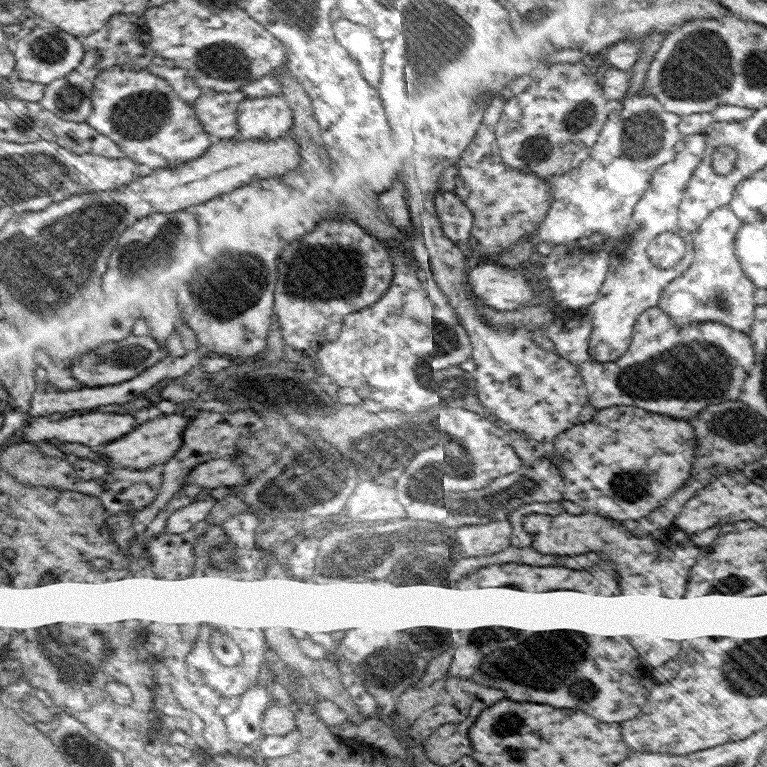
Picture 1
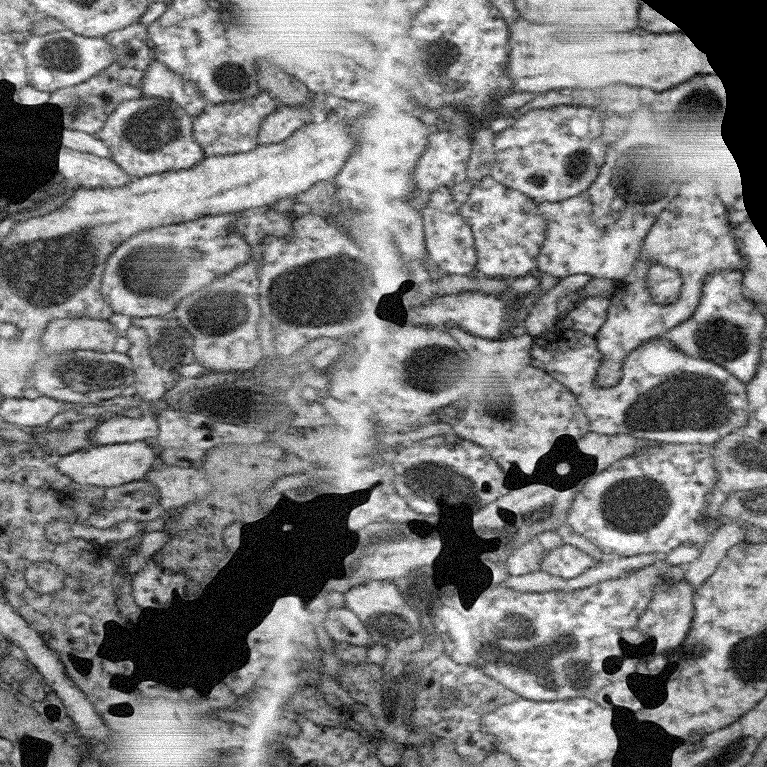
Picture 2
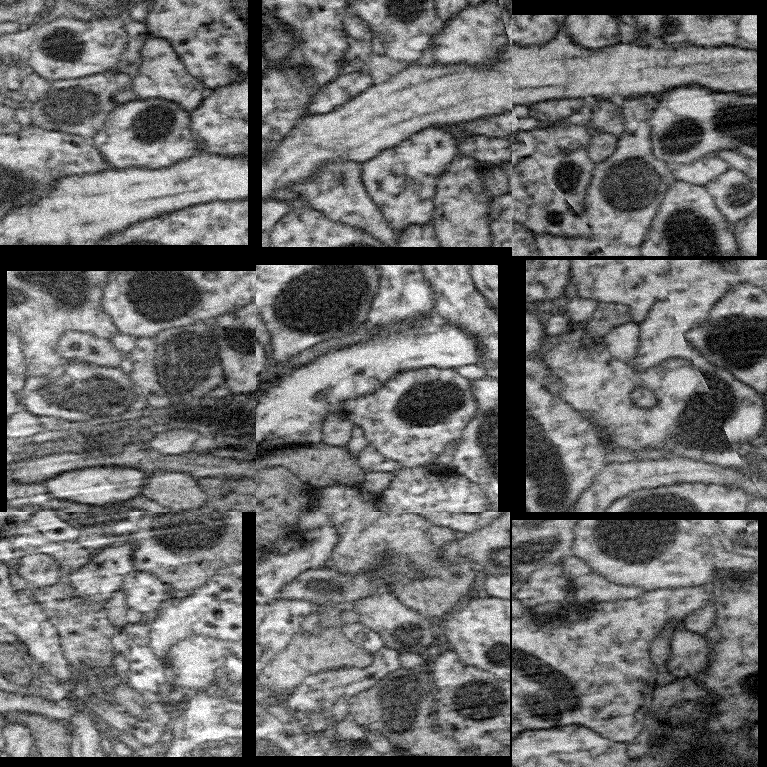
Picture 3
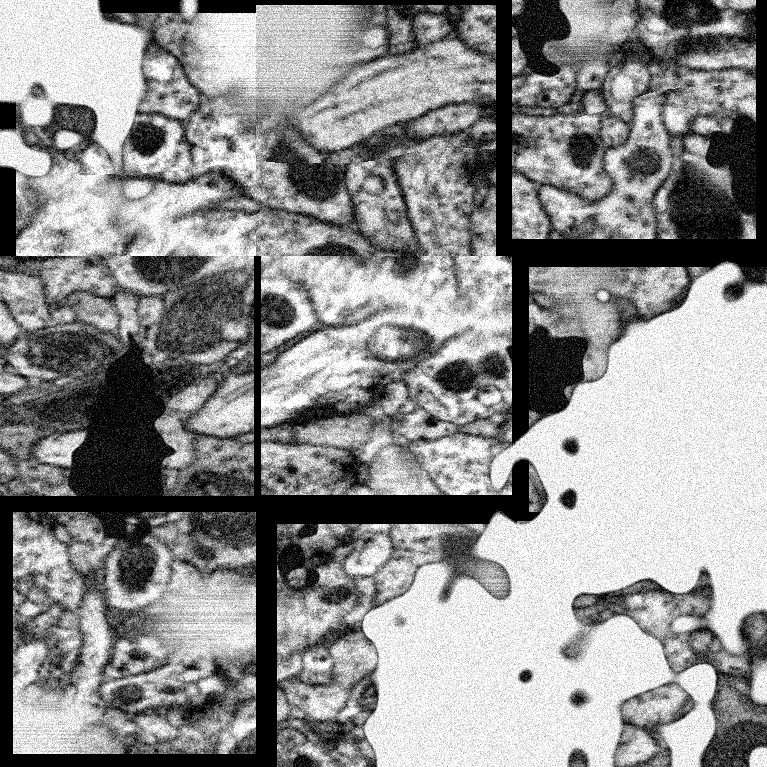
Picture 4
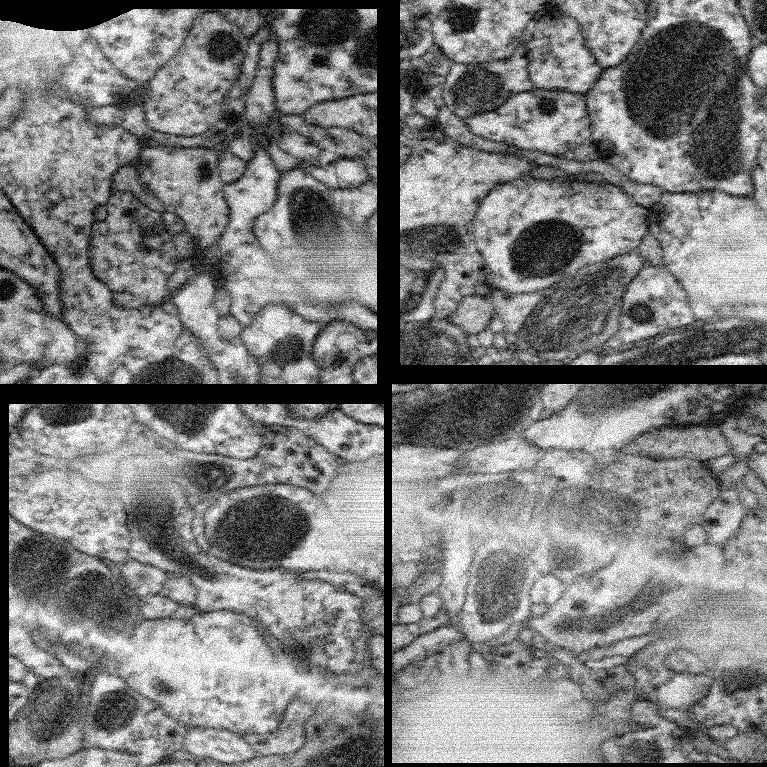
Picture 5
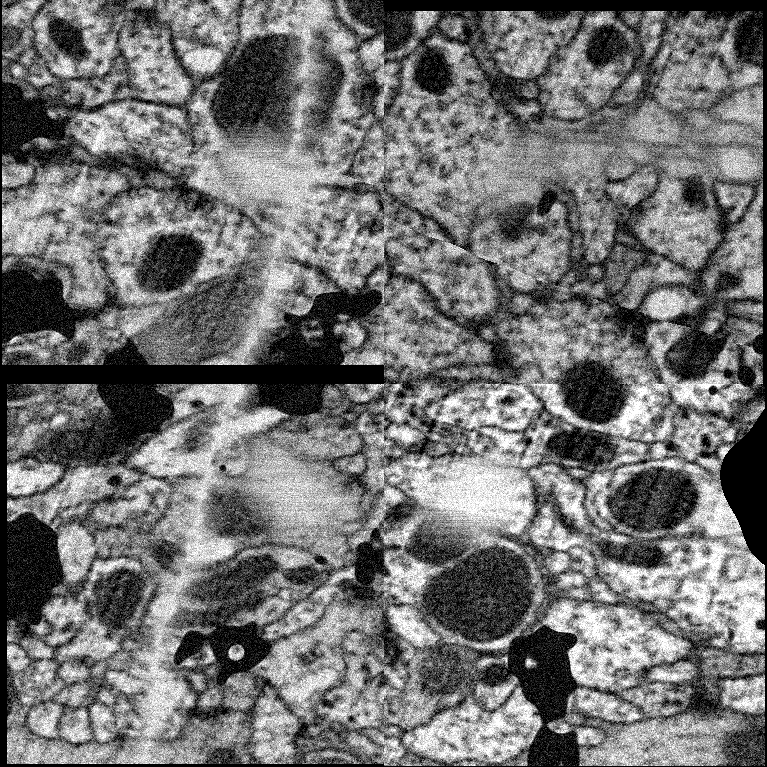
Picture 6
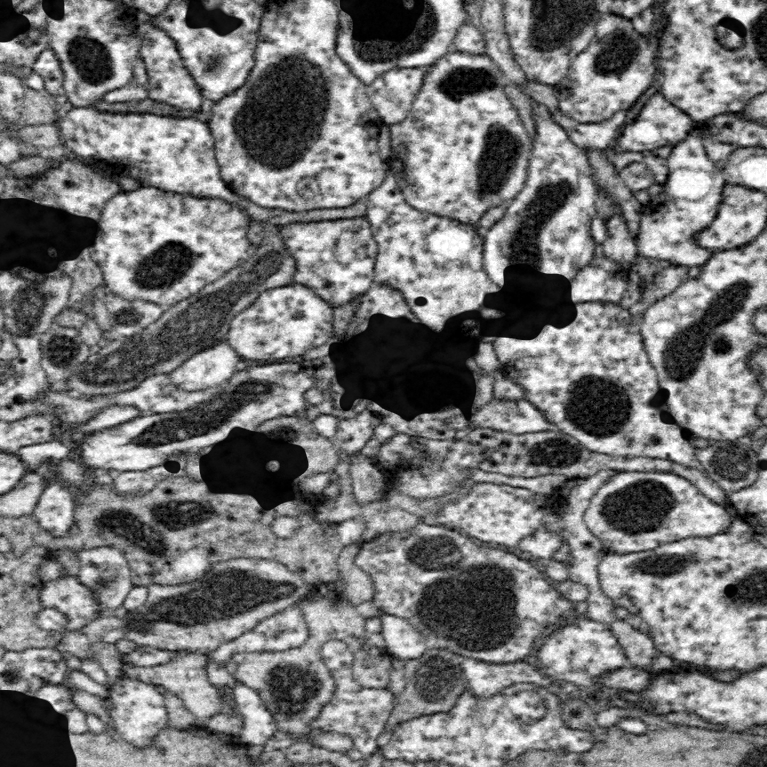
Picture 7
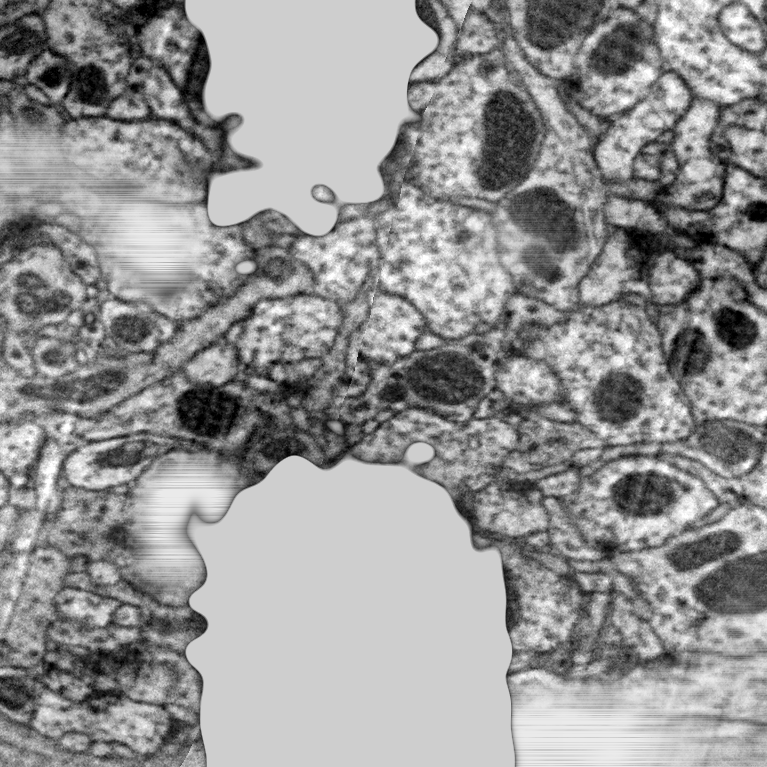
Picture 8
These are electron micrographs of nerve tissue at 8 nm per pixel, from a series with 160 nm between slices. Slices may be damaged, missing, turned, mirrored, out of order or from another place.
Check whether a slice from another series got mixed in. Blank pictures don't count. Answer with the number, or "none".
none

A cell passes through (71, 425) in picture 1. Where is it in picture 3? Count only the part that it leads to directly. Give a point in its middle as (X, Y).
(173, 443)

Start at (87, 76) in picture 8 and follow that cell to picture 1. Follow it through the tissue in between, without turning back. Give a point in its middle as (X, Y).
(48, 54)

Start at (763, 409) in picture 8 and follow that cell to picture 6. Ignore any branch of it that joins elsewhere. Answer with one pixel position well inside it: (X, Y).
(696, 345)

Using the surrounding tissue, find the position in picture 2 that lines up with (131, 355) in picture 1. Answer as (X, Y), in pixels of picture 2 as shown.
(119, 369)

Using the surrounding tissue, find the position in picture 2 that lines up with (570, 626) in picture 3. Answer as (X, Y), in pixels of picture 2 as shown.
(576, 597)

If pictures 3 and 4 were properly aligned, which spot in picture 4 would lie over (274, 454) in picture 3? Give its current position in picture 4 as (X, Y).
(310, 418)

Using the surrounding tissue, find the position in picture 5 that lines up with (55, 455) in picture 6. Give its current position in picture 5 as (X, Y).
(423, 438)

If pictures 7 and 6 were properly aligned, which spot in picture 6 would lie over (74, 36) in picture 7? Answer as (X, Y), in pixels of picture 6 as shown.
(60, 25)

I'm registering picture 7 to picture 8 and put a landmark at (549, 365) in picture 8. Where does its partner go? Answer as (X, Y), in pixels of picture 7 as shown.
(544, 378)

